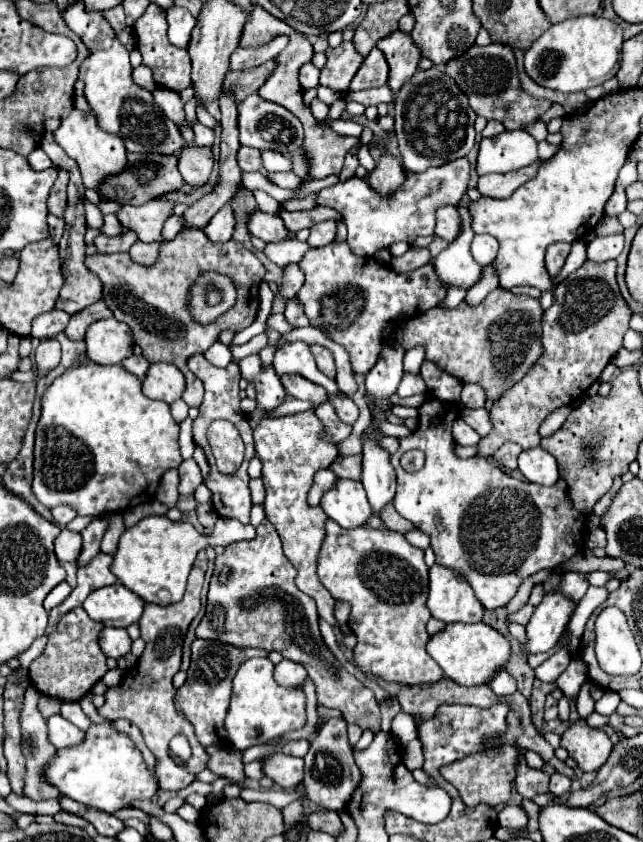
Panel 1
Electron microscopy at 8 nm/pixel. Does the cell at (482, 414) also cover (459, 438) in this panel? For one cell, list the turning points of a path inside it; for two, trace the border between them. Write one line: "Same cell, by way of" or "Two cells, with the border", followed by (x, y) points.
Two cells, with the border (458, 416), (464, 419), (481, 438)

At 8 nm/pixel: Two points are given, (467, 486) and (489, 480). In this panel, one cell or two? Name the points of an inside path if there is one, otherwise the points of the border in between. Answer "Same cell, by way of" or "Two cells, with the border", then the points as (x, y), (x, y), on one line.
Same cell, by way of (478, 483)

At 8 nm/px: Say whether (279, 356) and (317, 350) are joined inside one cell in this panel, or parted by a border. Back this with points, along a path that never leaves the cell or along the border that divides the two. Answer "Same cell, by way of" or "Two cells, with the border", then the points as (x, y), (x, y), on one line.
Two cells, with the border (309, 346), (313, 358), (315, 359), (316, 365), (318, 366), (318, 369), (324, 375), (326, 375), (326, 377), (329, 377), (330, 379), (335, 379)

